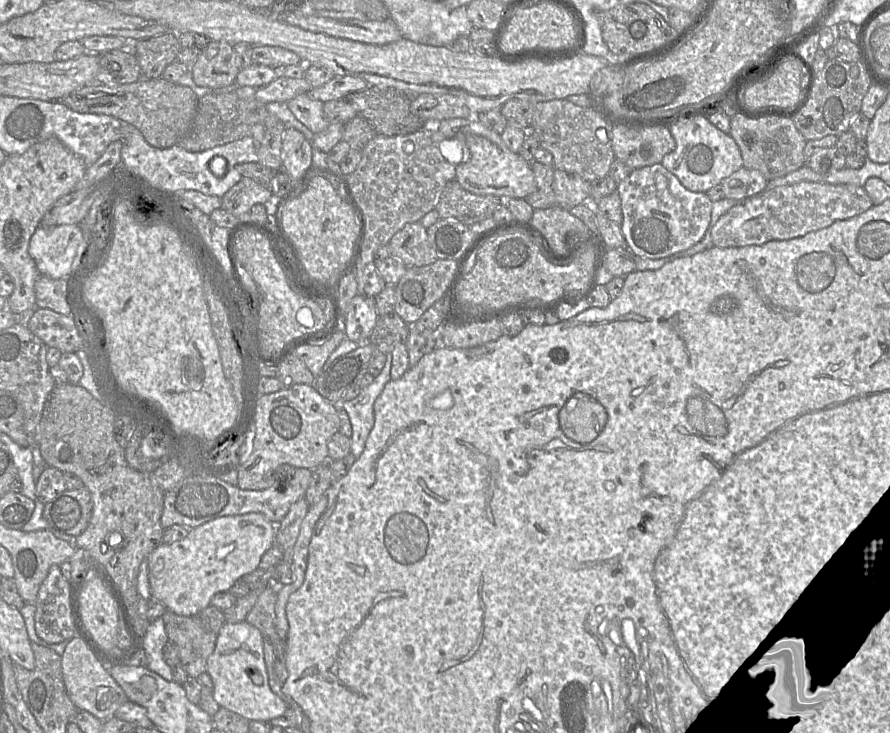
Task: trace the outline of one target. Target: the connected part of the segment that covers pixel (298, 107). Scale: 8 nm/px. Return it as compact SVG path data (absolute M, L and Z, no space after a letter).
M302 93L287 102L298 121L308 127L314 134L328 127L329 121L324 116L324 102L310 98Z

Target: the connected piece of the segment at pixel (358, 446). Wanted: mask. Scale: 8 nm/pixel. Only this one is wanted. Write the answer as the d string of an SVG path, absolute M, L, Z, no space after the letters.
M385 348L385 355L385 365L370 385L362 388L360 394L354 399L334 403L338 408L343 408L349 416L352 426L351 453L356 459L362 454L366 440L374 425L374 402L384 386L391 380L391 348Z

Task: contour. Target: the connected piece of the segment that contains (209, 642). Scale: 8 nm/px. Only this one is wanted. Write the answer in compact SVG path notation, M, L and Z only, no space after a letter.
M211 605L193 616L183 616L166 610L166 612L162 615L162 619L164 621L168 640L174 642L177 645L179 650L180 664L188 676L197 678L202 673L207 672L208 658L215 649L216 640L220 629L226 623L224 611L221 611L220 609Z

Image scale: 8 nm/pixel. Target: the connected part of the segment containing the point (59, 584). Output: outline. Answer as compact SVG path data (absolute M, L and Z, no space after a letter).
M52 565L35 602L35 629L44 641L55 644L75 637L71 590L59 567Z

